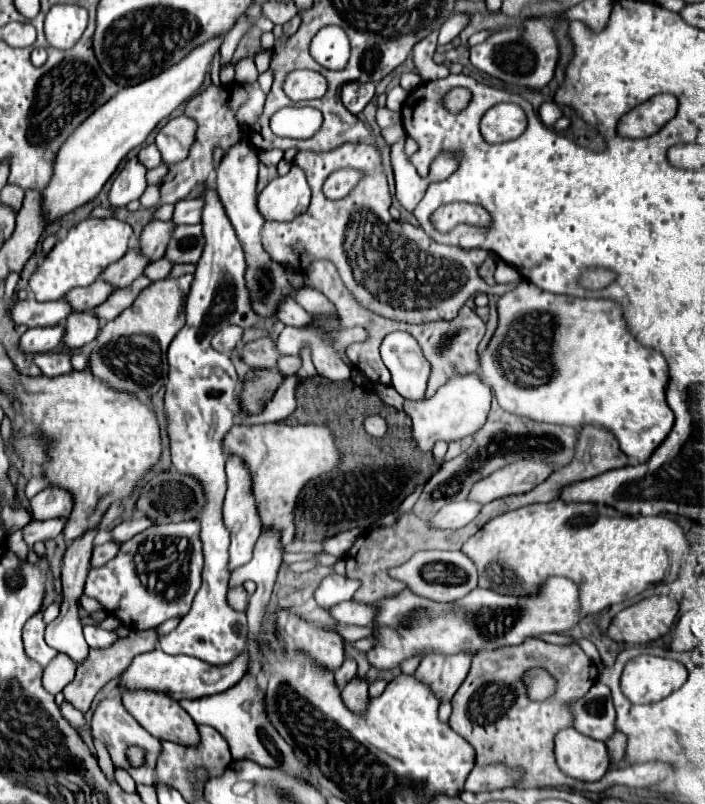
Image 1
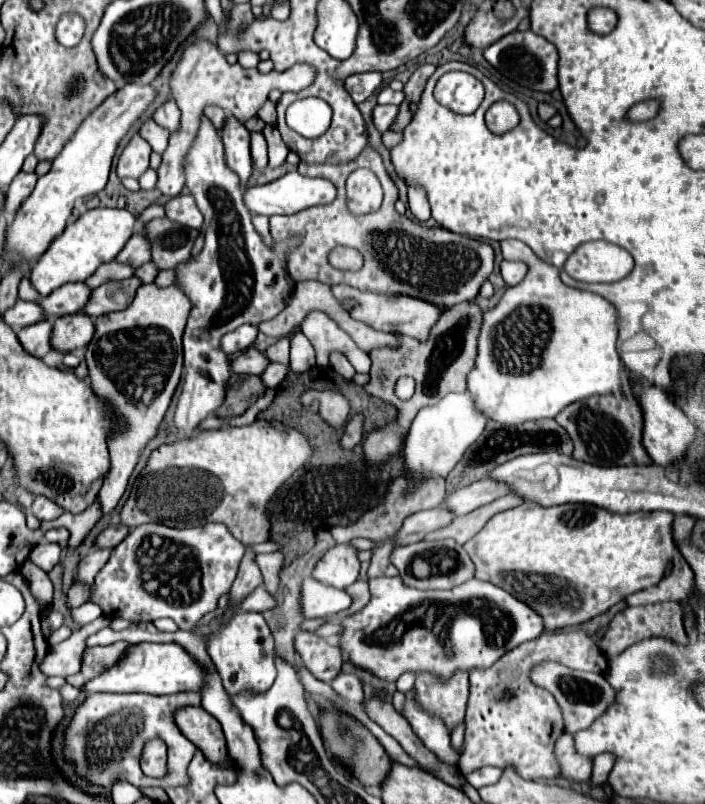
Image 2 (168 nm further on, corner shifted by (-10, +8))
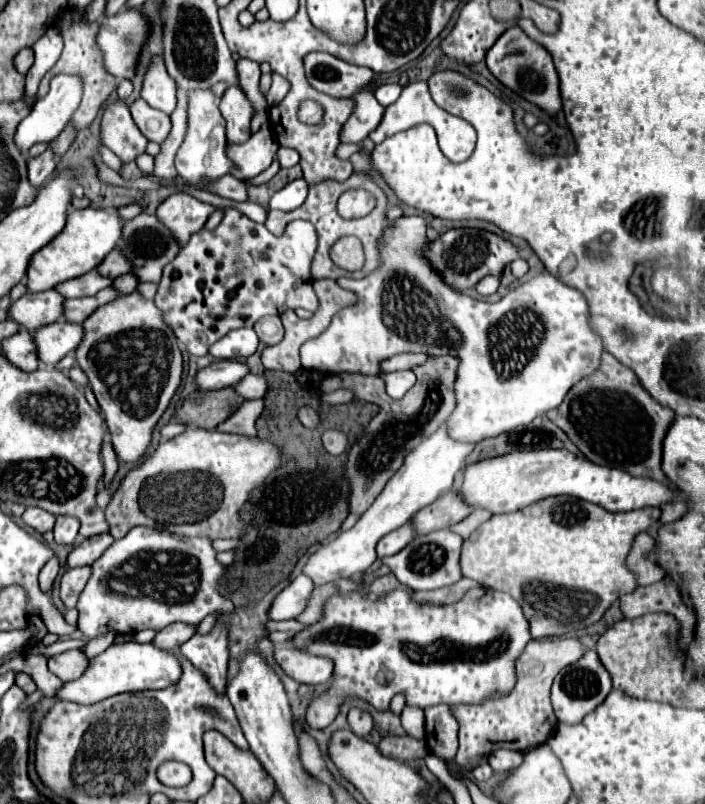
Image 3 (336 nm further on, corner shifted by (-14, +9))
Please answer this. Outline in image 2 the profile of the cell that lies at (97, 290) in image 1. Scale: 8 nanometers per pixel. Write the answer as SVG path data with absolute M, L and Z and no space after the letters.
M64 284L64 288L58 288L56 292L52 292L52 296L46 296L42 300L44 308L48 308L48 312L56 312L58 318L64 314L80 312L88 304L90 296L92 288L86 284Z

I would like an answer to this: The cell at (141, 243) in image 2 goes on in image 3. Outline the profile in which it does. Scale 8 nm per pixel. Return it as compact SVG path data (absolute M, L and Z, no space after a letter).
M110 251L106 255L106 259L96 267L96 271L100 275L108 275L108 277L118 277L124 273L130 273L130 263L128 259L124 259L124 255L120 255L120 251Z

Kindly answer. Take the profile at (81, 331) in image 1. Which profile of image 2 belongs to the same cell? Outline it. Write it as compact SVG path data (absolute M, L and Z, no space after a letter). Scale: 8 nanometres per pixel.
M86 312L66 314L54 320L52 348L58 352L72 352L86 346L94 336L94 320Z

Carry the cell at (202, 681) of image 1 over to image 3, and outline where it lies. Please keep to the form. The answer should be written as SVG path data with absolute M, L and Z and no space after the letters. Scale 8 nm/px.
M122 643L122 645L110 645L104 653L96 655L88 661L86 671L82 677L64 683L56 691L58 701L72 701L78 705L94 705L98 701L104 701L118 693L128 691L144 691L144 689L164 689L180 677L180 661L172 651L156 649L152 643Z

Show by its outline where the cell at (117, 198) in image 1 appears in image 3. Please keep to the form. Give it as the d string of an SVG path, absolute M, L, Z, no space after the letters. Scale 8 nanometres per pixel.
M122 99L112 101L104 109L100 121L100 139L120 157L122 163L134 161L140 153L146 151L148 143L148 139L144 139L144 135L136 127L128 105Z

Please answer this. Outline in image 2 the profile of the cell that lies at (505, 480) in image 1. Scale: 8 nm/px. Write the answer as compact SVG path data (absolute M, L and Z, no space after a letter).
M482 478L466 488L460 488L456 492L452 492L444 504L448 508L452 508L452 512L456 512L458 516L462 514L468 514L484 504L490 504L494 502L496 498L504 496L504 494L510 494L510 486L508 484L502 484L498 480L492 480L492 478Z

